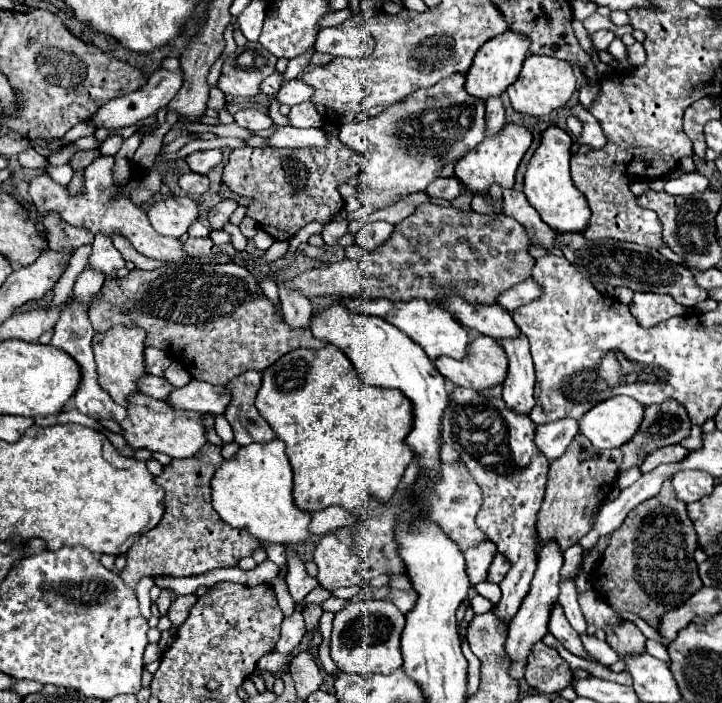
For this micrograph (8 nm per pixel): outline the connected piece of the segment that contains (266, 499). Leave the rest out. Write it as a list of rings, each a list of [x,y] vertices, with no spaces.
[[[282,440],[266,444],[254,442],[242,446],[230,460],[224,460],[212,478],[212,508],[218,516],[234,526],[248,530],[254,538],[280,544],[298,544],[308,540],[308,524],[312,514],[294,506],[292,498],[292,468],[284,452]]]

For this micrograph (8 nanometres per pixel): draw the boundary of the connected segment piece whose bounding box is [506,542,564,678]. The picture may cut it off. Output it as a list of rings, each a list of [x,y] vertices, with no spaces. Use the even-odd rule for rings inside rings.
[[[548,542],[540,550],[538,568],[536,568],[534,580],[532,580],[530,592],[522,600],[520,610],[510,620],[510,626],[508,626],[506,652],[512,658],[512,666],[510,666],[510,676],[512,678],[524,678],[524,668],[526,668],[526,658],[530,654],[530,648],[534,646],[534,642],[540,642],[544,634],[548,634],[550,608],[554,608],[554,602],[558,600],[558,582],[560,582],[560,568],[562,568],[562,564],[564,564],[564,558],[562,558],[562,552],[560,552],[558,544],[556,542]]]

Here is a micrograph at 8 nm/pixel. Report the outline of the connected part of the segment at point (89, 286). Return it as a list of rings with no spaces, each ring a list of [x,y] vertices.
[[[86,266],[82,270],[82,274],[78,276],[78,280],[76,280],[74,288],[72,288],[72,294],[68,298],[74,300],[74,296],[78,296],[78,300],[90,300],[90,296],[96,294],[102,288],[104,280],[106,280],[104,272],[94,270],[92,266]]]

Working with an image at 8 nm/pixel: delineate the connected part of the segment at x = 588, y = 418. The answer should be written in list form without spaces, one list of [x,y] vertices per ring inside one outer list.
[[[614,396],[596,404],[582,416],[580,434],[584,434],[596,448],[618,448],[628,442],[642,422],[644,406],[634,398]]]

